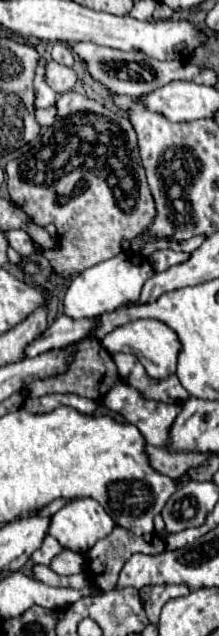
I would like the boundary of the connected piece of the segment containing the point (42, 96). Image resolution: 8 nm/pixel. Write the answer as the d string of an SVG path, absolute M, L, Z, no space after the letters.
M41 60L37 66L37 76L35 76L35 108L51 108L57 102L57 92L53 92L45 78L45 62Z

